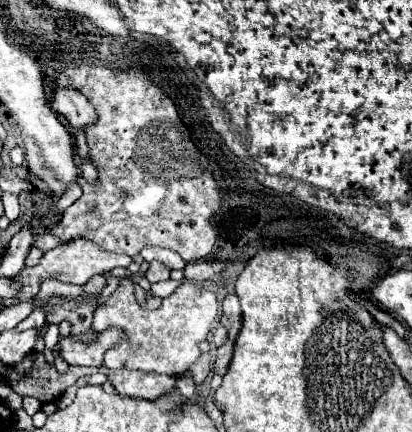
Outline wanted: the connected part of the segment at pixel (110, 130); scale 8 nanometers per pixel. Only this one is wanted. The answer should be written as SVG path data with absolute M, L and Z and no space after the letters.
M80 63L60 71L56 79L58 85L76 87L98 113L94 125L84 131L90 149L88 155L98 171L98 179L96 183L82 183L82 197L62 213L60 223L56 223L50 233L58 235L62 241L84 237L108 251L126 253L130 257L138 255L144 247L166 247L176 251L184 261L206 259L212 251L212 241L216 241L216 227L210 219L220 211L222 193L216 185L210 161L194 145L174 101L142 67L116 71L102 65Z

